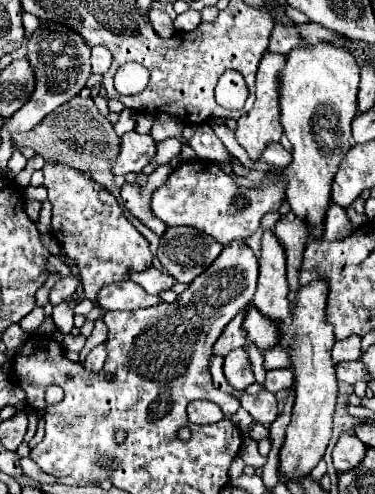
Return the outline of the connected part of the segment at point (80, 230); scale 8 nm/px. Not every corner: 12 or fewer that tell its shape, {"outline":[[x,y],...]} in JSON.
{"outline":[[42,170],[52,236],[86,298],[152,266],[148,240],[104,186]]}

